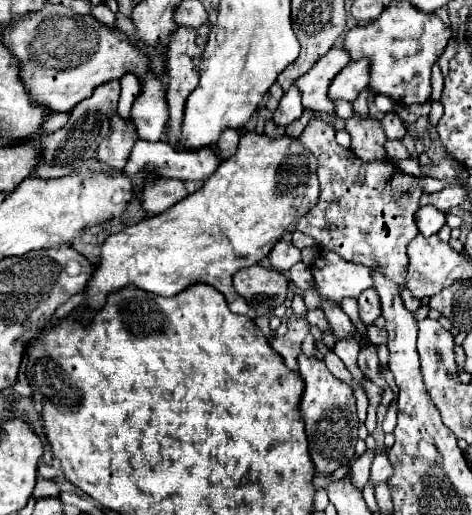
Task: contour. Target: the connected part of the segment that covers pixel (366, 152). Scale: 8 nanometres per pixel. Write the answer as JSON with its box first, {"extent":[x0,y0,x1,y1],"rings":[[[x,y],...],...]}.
{"extent":[347,114,387,162],"rings":[[[357,114],[347,120],[347,132],[351,134],[351,150],[361,162],[371,160],[387,160],[387,152],[383,148],[385,144],[385,132],[381,130],[379,120],[373,118],[359,118]]]}

